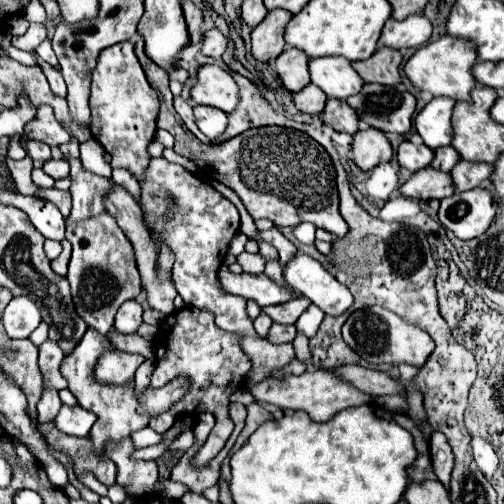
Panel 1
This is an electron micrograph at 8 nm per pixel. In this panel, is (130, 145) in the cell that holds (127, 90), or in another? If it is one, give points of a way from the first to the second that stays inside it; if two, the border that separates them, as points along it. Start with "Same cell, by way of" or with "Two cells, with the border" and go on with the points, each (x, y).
Same cell, by way of (120, 118)

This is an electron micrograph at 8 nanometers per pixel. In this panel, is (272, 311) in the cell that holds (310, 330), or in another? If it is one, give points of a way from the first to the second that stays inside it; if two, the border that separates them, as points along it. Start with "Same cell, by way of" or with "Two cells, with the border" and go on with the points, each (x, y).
Two cells, with the border (295, 325), (298, 321), (298, 318), (300, 318), (300, 316), (310, 307), (310, 304), (313, 303)

